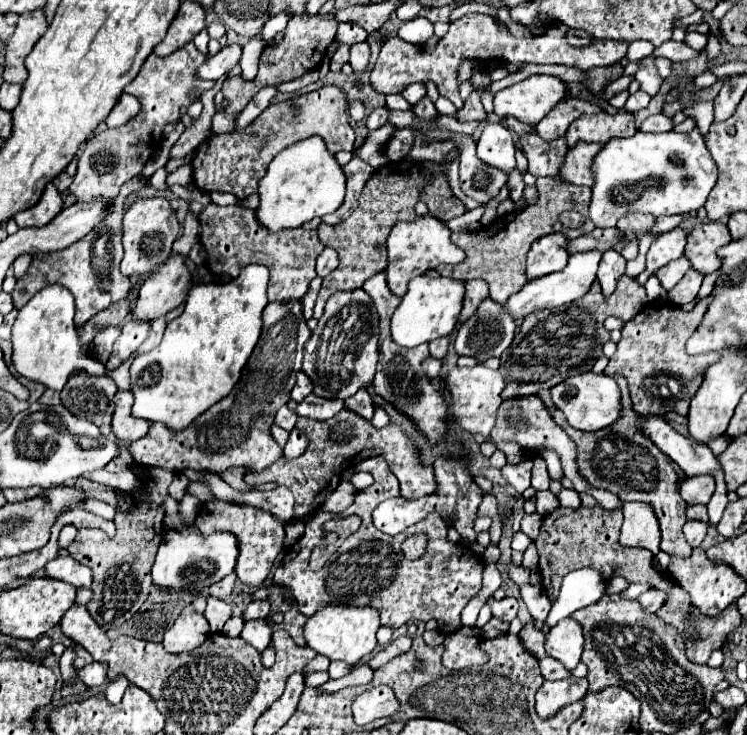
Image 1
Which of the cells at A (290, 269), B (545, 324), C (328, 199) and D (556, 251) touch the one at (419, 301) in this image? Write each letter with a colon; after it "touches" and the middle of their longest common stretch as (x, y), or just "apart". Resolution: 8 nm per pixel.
A: apart
B: apart
C: apart
D: apart

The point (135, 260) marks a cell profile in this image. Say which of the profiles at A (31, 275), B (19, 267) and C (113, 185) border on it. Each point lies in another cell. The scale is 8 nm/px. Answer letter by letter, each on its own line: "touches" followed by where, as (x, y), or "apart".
A: touches (122, 250)
B: apart
C: apart

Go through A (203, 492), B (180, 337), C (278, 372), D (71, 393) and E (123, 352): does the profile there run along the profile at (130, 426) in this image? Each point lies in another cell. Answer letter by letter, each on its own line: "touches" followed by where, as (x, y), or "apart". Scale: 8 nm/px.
A: apart
B: touches (131, 409)
C: touches (142, 436)
D: touches (111, 416)
E: apart

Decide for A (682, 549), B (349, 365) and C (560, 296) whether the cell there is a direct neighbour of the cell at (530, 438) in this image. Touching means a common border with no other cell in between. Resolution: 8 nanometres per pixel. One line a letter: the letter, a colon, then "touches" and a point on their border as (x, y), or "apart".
A: touches (577, 467)
B: apart
C: apart

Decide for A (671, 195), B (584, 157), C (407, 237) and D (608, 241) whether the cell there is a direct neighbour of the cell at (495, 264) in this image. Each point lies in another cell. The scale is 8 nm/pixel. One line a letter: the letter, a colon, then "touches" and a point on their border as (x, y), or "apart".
A: touches (588, 209)
B: touches (577, 184)
C: touches (459, 248)
D: touches (582, 234)

